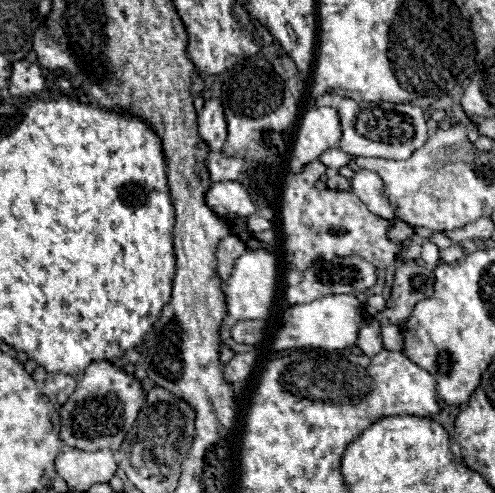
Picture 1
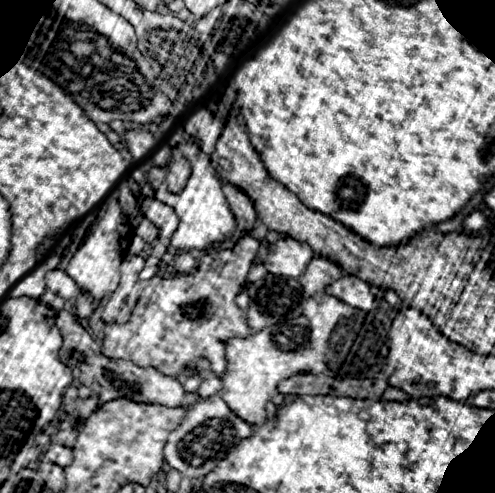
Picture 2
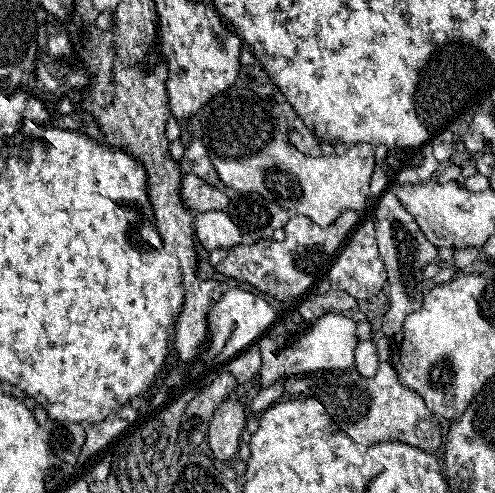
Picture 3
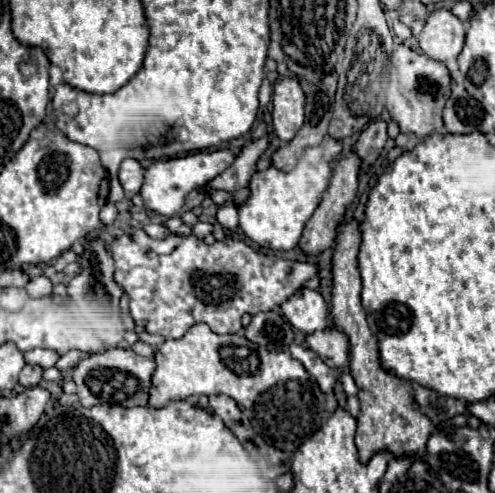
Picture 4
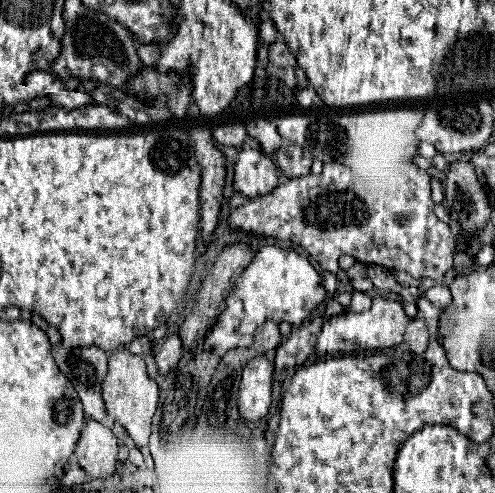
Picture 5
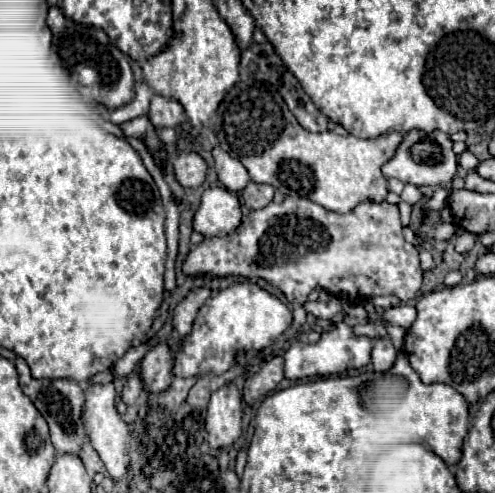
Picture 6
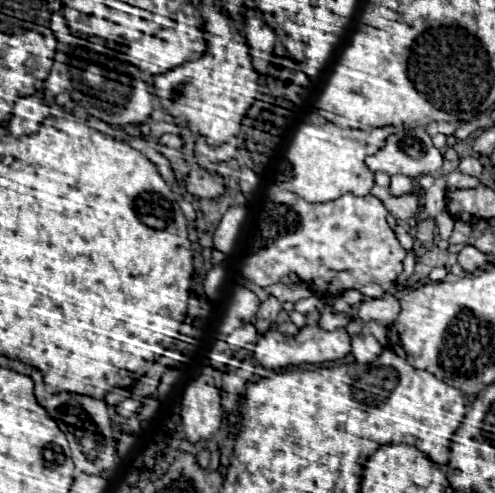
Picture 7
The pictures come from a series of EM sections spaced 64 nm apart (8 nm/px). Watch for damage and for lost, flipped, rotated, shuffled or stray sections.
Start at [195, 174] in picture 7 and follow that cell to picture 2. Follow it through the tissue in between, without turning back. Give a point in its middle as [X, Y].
[319, 273]

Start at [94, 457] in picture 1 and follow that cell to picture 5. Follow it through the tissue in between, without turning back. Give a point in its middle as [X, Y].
[96, 452]

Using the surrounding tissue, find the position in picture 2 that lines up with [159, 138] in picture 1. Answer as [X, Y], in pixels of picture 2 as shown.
[380, 250]

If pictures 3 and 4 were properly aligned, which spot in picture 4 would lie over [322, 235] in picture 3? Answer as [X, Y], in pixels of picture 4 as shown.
[203, 319]

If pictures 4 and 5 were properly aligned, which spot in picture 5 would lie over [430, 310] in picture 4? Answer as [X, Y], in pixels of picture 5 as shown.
[133, 161]

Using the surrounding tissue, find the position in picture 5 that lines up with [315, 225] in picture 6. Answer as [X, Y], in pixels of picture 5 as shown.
[349, 196]

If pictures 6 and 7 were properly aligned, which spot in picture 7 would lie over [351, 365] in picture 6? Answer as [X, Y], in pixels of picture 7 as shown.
[331, 354]

